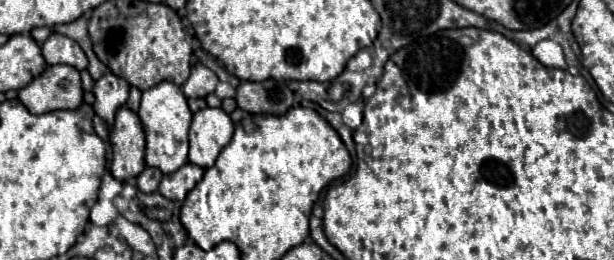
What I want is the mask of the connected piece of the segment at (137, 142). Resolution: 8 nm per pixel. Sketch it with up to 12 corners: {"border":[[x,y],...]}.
{"border":[[122,107],[110,131],[110,173],[130,181],[142,173],[144,129]]}

